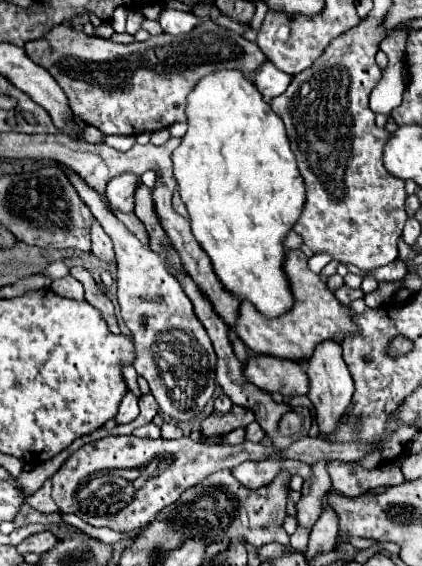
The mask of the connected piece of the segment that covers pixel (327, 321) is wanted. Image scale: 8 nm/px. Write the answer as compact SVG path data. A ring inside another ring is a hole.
M288 249L282 265L290 289L294 293L294 305L292 309L276 319L270 319L262 315L250 301L240 301L240 313L238 323L234 325L238 337L246 343L248 349L256 353L268 353L274 357L284 359L308 359L314 351L314 347L326 339L338 339L342 341L344 335L354 333L354 323L350 319L350 309L340 305L334 293L328 289L328 285L322 281L320 275L312 273L308 269L308 257L300 249Z

